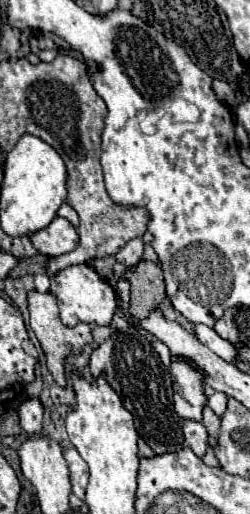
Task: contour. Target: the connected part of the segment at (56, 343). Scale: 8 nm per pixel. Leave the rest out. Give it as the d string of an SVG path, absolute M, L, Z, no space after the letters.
M30 291L28 293L28 307L30 307L30 327L36 333L38 341L42 343L42 349L46 353L46 363L48 363L48 371L52 373L54 381L60 387L66 387L66 377L64 377L64 361L68 355L78 355L82 351L84 345L92 343L92 335L90 335L90 327L86 323L78 323L76 327L66 327L60 317L58 317L58 303L56 297L52 293L38 293L38 291Z

